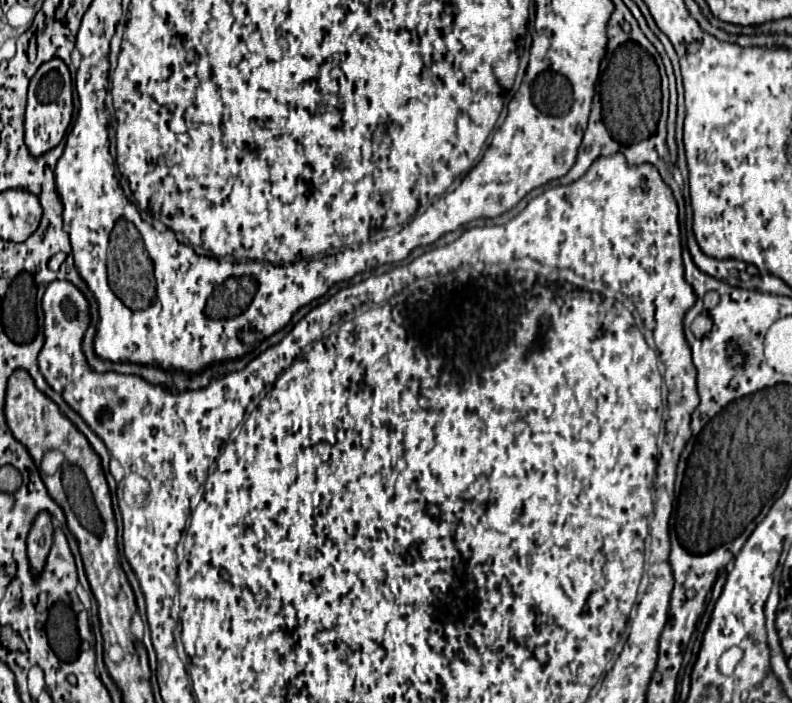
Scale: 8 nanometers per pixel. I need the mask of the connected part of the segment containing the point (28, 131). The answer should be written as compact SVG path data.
M52 58L38 68L38 72L30 80L28 88L28 106L26 106L26 120L24 120L24 142L32 156L42 156L48 150L56 148L72 120L72 80L70 72L64 62Z

